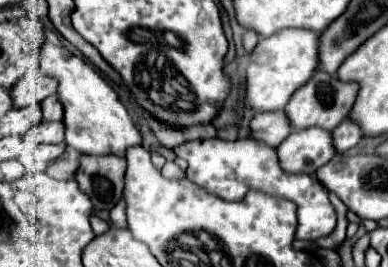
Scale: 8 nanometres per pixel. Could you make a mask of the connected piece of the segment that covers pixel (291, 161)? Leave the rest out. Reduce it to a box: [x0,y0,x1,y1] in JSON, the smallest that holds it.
[278,127,334,173]

